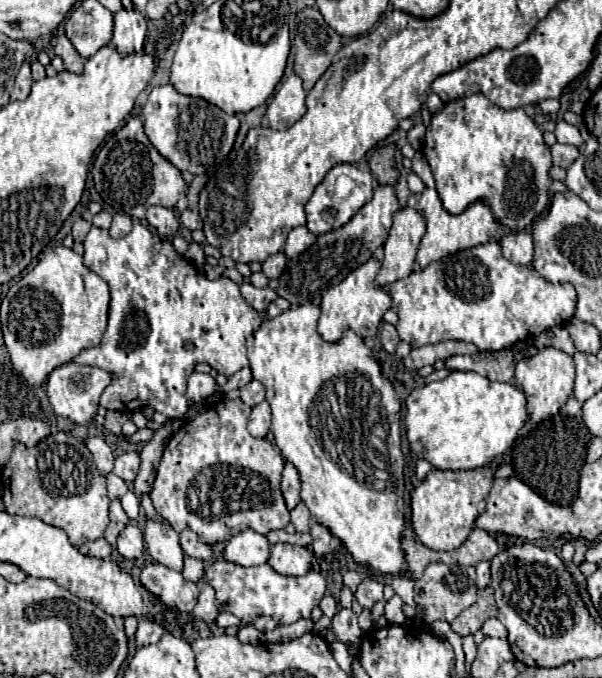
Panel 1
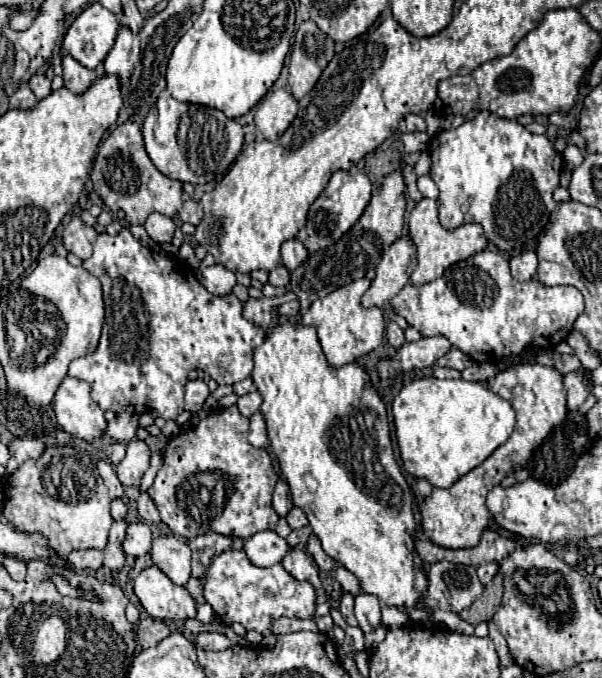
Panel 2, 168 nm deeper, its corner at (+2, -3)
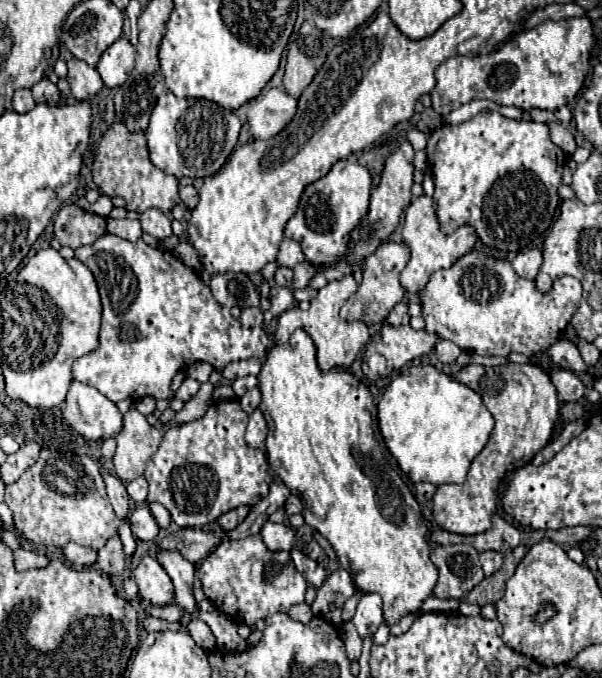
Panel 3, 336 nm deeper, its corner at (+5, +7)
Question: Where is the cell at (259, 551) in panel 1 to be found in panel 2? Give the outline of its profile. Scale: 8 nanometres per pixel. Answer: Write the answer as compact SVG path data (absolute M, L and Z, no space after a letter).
M260 531L244 541L242 551L256 567L270 567L282 561L288 551L288 543L274 531Z

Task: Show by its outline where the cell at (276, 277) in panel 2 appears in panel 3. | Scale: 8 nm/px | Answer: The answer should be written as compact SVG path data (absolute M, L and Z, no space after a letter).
M279 267L275 273L275 283L283 285L283 287L291 287L293 283L293 271L289 267Z

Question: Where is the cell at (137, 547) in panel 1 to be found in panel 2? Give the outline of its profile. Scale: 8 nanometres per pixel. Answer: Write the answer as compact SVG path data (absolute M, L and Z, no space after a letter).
M130 523L124 539L124 553L132 557L144 557L152 547L152 531L146 523Z

